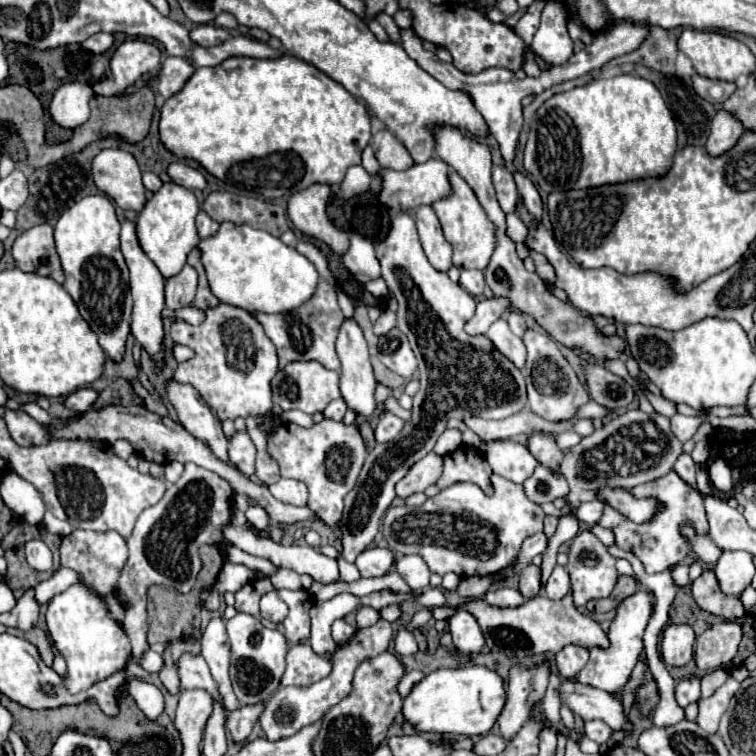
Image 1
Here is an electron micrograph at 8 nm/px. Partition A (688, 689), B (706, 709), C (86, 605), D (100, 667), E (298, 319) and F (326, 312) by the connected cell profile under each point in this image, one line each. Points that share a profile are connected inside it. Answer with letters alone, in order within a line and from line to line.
A
B
C D
E F

